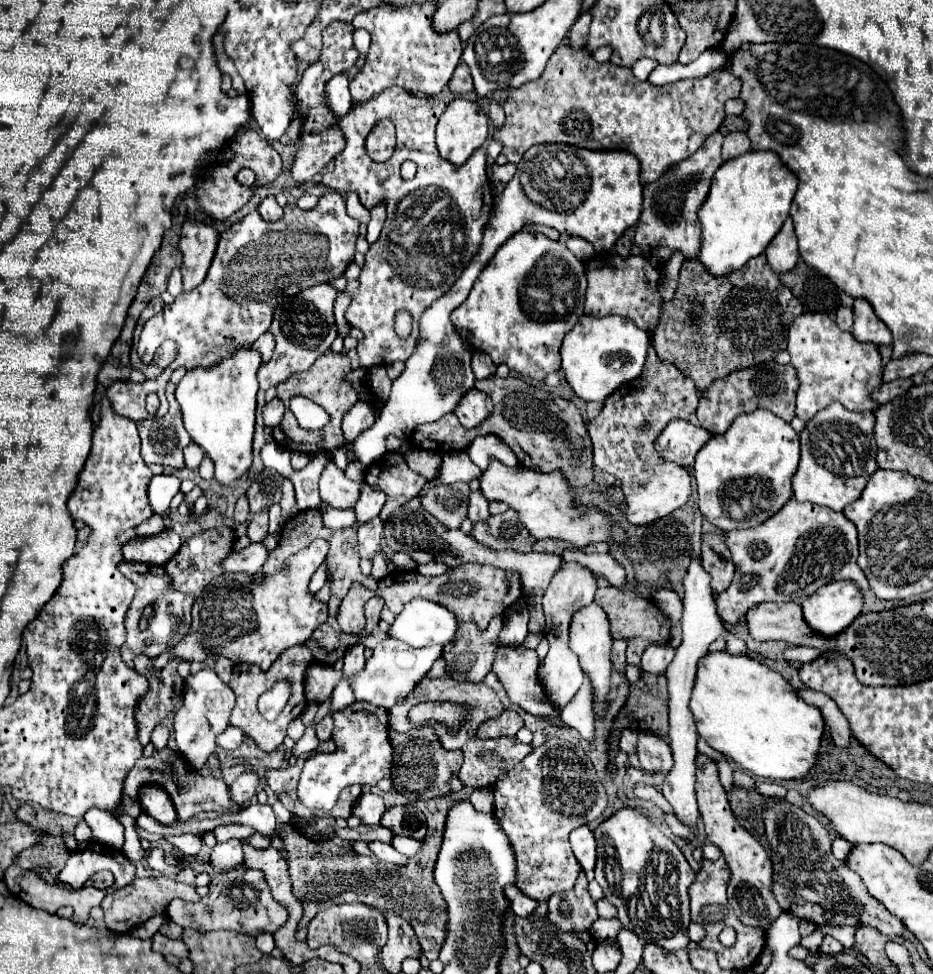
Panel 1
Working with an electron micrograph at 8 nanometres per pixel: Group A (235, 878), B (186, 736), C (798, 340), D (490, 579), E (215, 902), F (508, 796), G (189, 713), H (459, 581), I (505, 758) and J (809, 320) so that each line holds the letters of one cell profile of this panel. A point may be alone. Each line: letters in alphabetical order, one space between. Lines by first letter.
A E
B G
C J
D H
F
I

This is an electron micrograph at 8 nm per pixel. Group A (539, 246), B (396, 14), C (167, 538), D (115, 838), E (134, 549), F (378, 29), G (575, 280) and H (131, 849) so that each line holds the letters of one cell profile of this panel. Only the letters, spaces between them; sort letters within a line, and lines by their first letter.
A G
B F
C E
D
H

